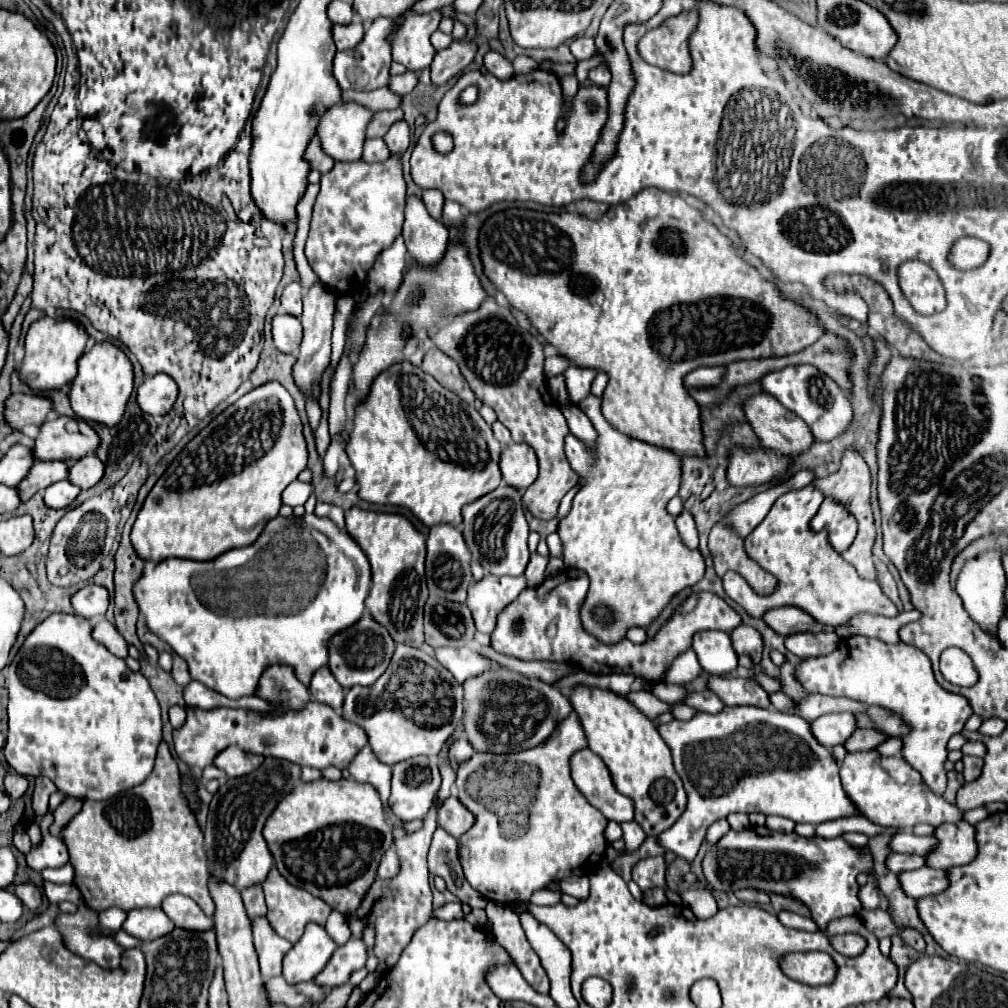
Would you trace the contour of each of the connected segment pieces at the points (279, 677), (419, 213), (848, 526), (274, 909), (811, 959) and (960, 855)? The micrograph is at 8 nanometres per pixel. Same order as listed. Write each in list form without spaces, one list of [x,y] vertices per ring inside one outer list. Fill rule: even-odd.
[[[276,664],[264,670],[260,684],[258,684],[258,696],[272,702],[288,702],[290,698],[300,698],[302,702],[308,702],[308,688],[292,674],[290,666]]]
[[[418,196],[406,198],[406,220],[402,236],[408,246],[408,260],[412,262],[440,262],[444,246],[448,244],[448,230],[442,222],[432,218]]]
[[[826,498],[816,514],[816,518],[810,522],[811,528],[818,532],[826,530],[828,532],[828,542],[832,550],[839,554],[848,550],[856,536],[856,518],[844,510],[844,506],[836,506],[832,498]]]
[[[276,866],[268,872],[266,880],[262,882],[262,888],[264,888],[264,894],[266,894],[266,906],[268,906],[266,918],[268,918],[268,922],[272,924],[272,928],[274,928],[282,938],[290,940],[292,944],[300,940],[300,934],[304,934],[306,924],[316,922],[316,924],[324,926],[328,914],[332,912],[332,908],[330,908],[324,900],[308,894],[304,888],[298,888],[298,886],[290,884],[290,882],[276,870]]]
[[[818,951],[786,954],[782,958],[782,968],[788,978],[810,986],[832,984],[838,972],[838,966],[832,960],[832,956]]]
[[[966,820],[956,824],[944,824],[936,828],[936,838],[940,838],[940,850],[928,858],[932,868],[954,868],[970,864],[978,854],[976,828]]]

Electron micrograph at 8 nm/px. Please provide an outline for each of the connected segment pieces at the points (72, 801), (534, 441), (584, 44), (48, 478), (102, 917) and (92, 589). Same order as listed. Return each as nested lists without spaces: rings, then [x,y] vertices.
[[[66,796],[64,800],[62,800],[62,804],[54,810],[54,824],[50,826],[50,834],[52,836],[60,836],[60,832],[62,832],[62,828],[82,810],[82,800],[80,798],[70,798],[70,796]]]
[[[488,296],[478,310],[452,318],[448,324],[444,324],[440,330],[436,330],[432,334],[432,340],[446,356],[450,356],[454,362],[458,362],[460,372],[468,380],[476,398],[482,400],[482,404],[494,408],[494,412],[498,414],[498,420],[510,430],[512,440],[526,442],[536,450],[536,456],[540,462],[540,474],[524,490],[522,502],[532,512],[532,516],[536,516],[540,520],[552,520],[558,514],[562,496],[578,482],[578,474],[570,468],[570,462],[564,454],[564,438],[570,432],[566,426],[566,418],[560,412],[560,406],[556,402],[552,402],[552,396],[548,394],[548,390],[544,386],[544,382],[546,382],[544,380],[544,346],[546,346],[544,340],[538,338],[536,332],[524,330],[518,324],[518,320],[512,316],[510,308],[498,306],[494,296]]]
[[[580,36],[580,38],[574,38],[570,42],[570,50],[574,54],[574,58],[580,62],[580,60],[588,60],[594,56],[596,52],[596,44],[594,44],[594,38],[588,38],[588,36]]]
[[[38,460],[38,462],[34,462],[32,470],[28,472],[28,478],[24,478],[24,482],[20,482],[20,486],[18,486],[22,502],[30,500],[38,490],[48,488],[54,482],[66,480],[68,478],[66,468],[68,468],[66,462],[60,462],[60,460],[52,460],[52,462]]]
[[[120,908],[102,910],[102,912],[98,914],[98,922],[100,922],[100,926],[106,928],[106,930],[114,930],[114,932],[122,928],[124,920],[126,920],[126,912],[120,910]]]
[[[88,584],[88,586],[80,588],[72,596],[70,602],[78,616],[92,620],[92,618],[104,616],[104,612],[108,610],[108,590],[98,584]]]

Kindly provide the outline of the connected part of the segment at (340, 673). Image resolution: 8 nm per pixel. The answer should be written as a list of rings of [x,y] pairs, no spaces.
[[[364,614],[356,624],[340,630],[328,640],[328,668],[342,688],[350,686],[370,686],[386,670],[390,656],[394,652],[394,640],[390,632],[378,624],[370,614]]]

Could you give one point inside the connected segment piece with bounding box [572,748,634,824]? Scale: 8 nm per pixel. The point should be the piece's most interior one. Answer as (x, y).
(589, 773)

